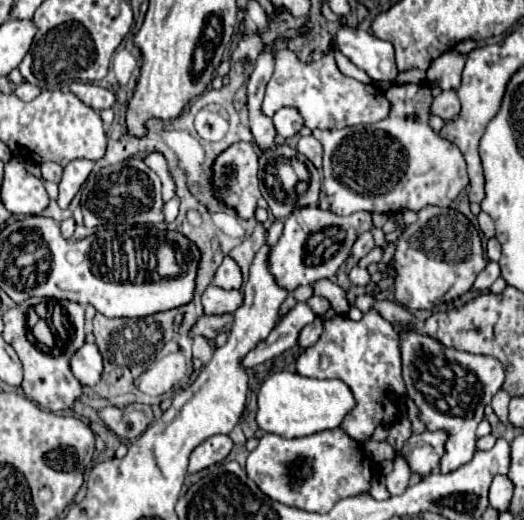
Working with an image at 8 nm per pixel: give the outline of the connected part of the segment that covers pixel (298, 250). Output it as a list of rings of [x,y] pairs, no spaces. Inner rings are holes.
[[[300,207],[294,209],[284,223],[284,233],[270,253],[270,271],[278,279],[278,285],[286,287],[288,291],[336,275],[340,265],[350,255],[356,237],[364,231],[372,231],[376,247],[384,247],[386,243],[384,233],[372,227],[372,215],[368,211],[358,211],[348,217],[340,217],[320,207]]]

